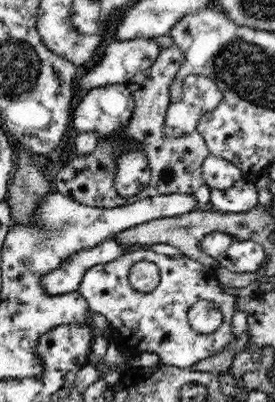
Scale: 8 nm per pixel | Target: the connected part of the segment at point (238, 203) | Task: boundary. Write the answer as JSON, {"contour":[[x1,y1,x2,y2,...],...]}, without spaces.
{"contour":[[241,178,229,189,211,189,208,207,214,207,217,212,243,213,257,205,259,198,255,183]]}

